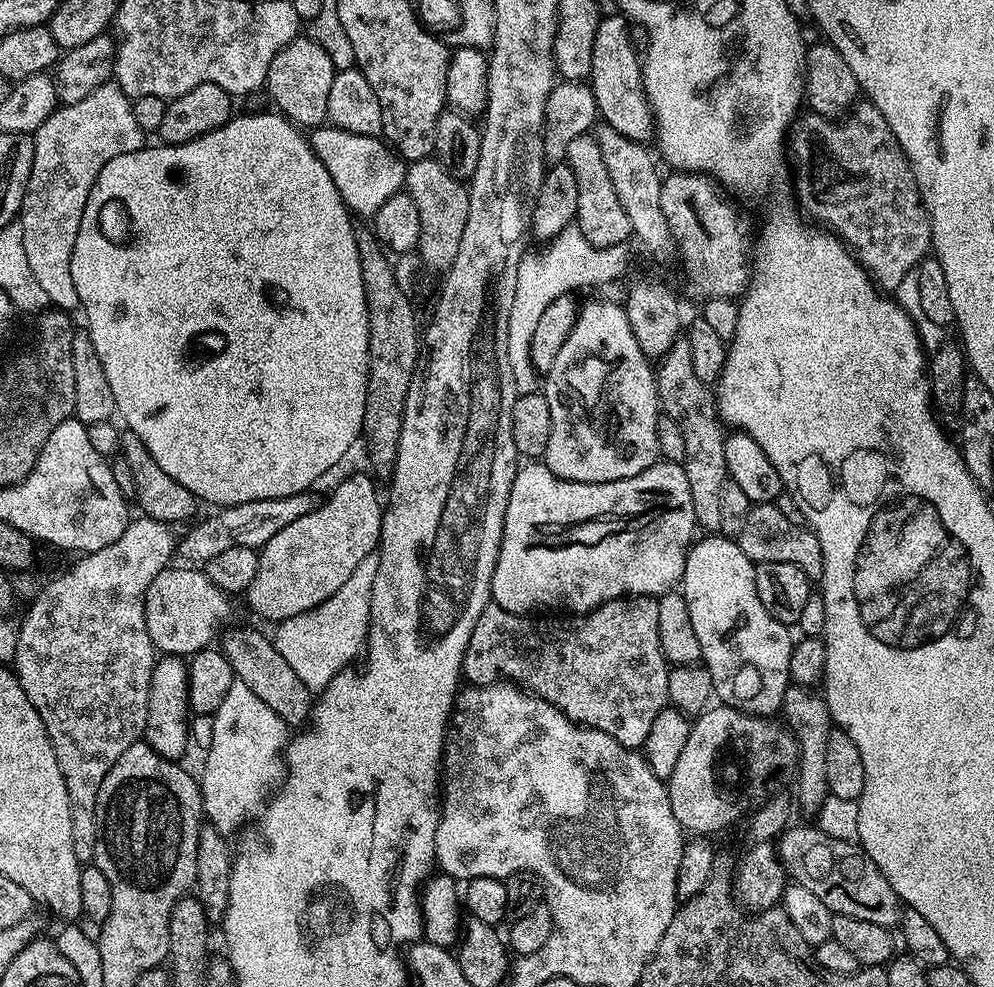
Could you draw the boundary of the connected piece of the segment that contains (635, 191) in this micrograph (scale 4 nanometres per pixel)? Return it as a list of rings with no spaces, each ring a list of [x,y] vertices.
[[[605,122],[595,129],[594,135],[598,142],[598,150],[602,150],[602,162],[606,162],[606,170],[610,170],[610,182],[614,182],[618,202],[622,202],[622,210],[626,210],[626,218],[630,218],[632,236],[644,243],[645,250],[658,263],[674,264],[678,258],[678,249],[666,214],[662,214],[662,172],[656,169],[651,154],[644,149],[647,147],[641,141],[632,140],[626,134],[619,133]]]

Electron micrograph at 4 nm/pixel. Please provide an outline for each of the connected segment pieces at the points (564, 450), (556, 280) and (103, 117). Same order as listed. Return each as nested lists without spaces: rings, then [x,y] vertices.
[[[592,300],[588,305],[579,309],[576,325],[570,330],[566,342],[562,342],[562,350],[558,350],[558,358],[554,358],[554,366],[546,373],[548,380],[542,385],[545,398],[550,402],[550,442],[546,446],[542,460],[558,478],[573,480],[583,484],[601,484],[614,482],[622,478],[630,478],[634,474],[642,474],[651,464],[657,463],[660,451],[658,450],[658,430],[656,423],[662,415],[660,395],[656,389],[656,374],[648,357],[642,354],[638,346],[638,338],[634,338],[634,330],[630,330],[628,315],[624,313],[619,303],[611,304],[608,300]]]
[[[569,226],[553,240],[543,245],[541,252],[525,251],[518,266],[518,282],[514,290],[514,306],[510,306],[508,319],[508,361],[514,382],[518,386],[532,386],[538,373],[530,358],[530,338],[538,327],[542,310],[554,302],[554,298],[571,293],[572,288],[588,288],[591,284],[612,284],[628,268],[627,243],[614,244],[609,248],[596,248],[581,234],[579,228]]]
[[[99,84],[86,98],[57,107],[32,136],[34,158],[18,223],[30,270],[38,278],[38,286],[42,286],[49,305],[61,312],[72,314],[80,308],[70,262],[74,242],[78,242],[78,226],[82,226],[86,202],[98,174],[102,174],[102,166],[110,158],[118,158],[118,154],[130,154],[145,147],[146,133],[135,121],[132,105],[119,84]]]

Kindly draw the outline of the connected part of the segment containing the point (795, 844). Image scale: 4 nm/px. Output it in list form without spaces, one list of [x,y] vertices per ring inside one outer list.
[[[789,826],[785,828],[778,838],[778,851],[780,863],[784,865],[784,871],[795,883],[806,886],[810,894],[815,894],[819,900],[837,916],[849,916],[850,918],[862,918],[862,922],[874,922],[877,926],[892,930],[901,923],[902,901],[898,894],[894,894],[894,886],[886,882],[882,870],[860,847],[859,843],[851,840],[839,840],[830,838],[819,826],[812,828],[796,828]]]

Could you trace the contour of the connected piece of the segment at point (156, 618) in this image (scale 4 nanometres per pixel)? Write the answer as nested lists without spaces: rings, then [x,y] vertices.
[[[169,566],[162,569],[154,578],[154,582],[150,582],[144,599],[146,630],[150,630],[152,643],[161,653],[181,658],[190,658],[196,652],[209,647],[215,641],[212,639],[215,638],[216,631],[217,636],[221,631],[220,624],[227,625],[229,623],[227,620],[232,616],[232,604],[228,601],[231,600],[229,593],[218,590],[218,586],[214,586],[214,582],[210,582],[210,578],[199,567],[188,567],[192,568]]]

